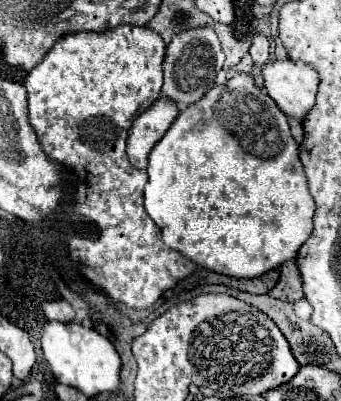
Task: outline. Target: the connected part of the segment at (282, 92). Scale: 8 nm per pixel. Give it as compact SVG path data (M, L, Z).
M272 59L262 69L264 87L276 105L292 117L304 121L304 113L314 105L318 91L318 73L304 61Z

